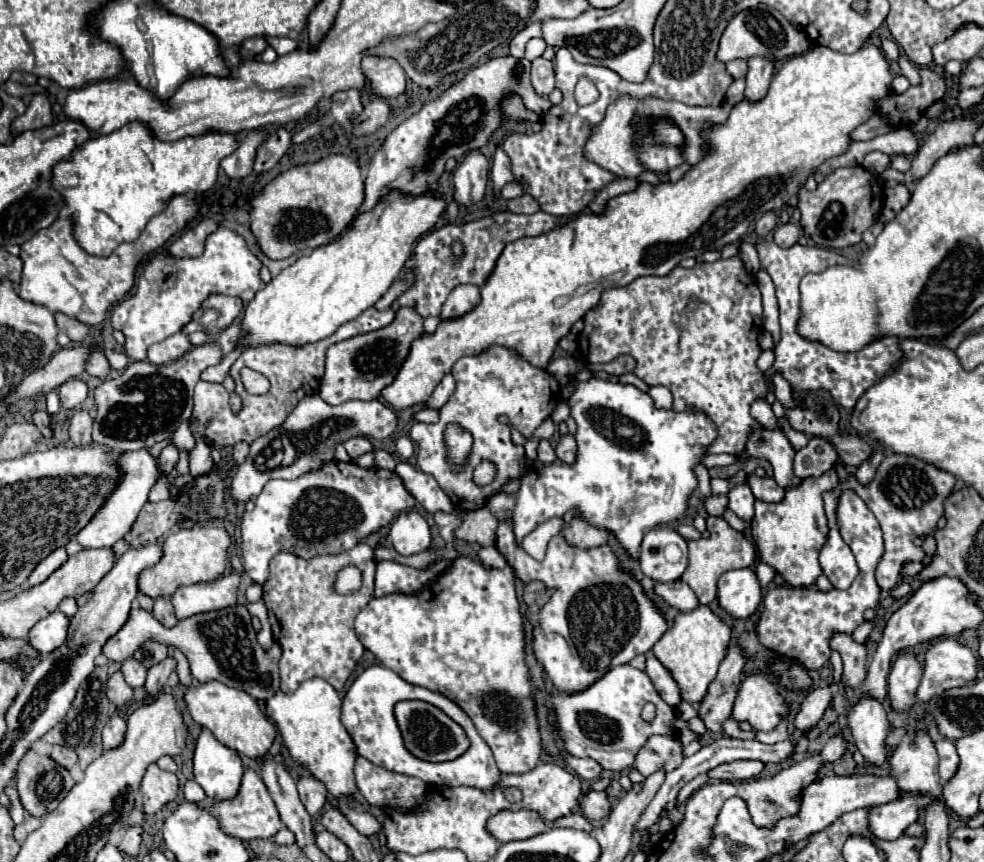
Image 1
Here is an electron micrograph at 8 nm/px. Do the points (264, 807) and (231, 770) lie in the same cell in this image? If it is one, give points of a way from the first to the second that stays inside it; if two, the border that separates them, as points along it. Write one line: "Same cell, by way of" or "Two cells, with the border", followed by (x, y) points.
Two cells, with the border (212, 801), (226, 801), (230, 798), (234, 798), (234, 796), (236, 796), (236, 794), (238, 793), (238, 790), (240, 789), (240, 784), (245, 769)

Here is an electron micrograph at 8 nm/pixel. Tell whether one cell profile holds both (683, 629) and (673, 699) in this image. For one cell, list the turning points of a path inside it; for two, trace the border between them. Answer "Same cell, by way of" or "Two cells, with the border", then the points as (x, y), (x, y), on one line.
Two cells, with the border (650, 652), (673, 675), (678, 688), (681, 690), (681, 701)

